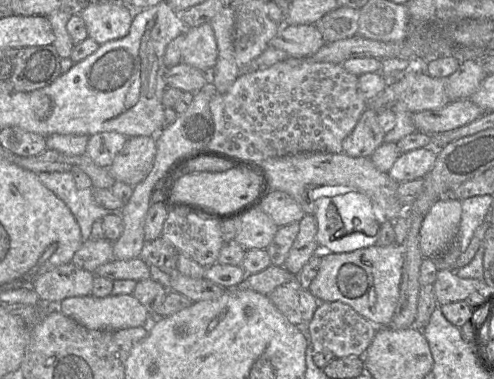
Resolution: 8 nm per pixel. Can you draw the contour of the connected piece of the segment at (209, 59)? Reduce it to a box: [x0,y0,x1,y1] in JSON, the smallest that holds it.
[181,23,217,73]

